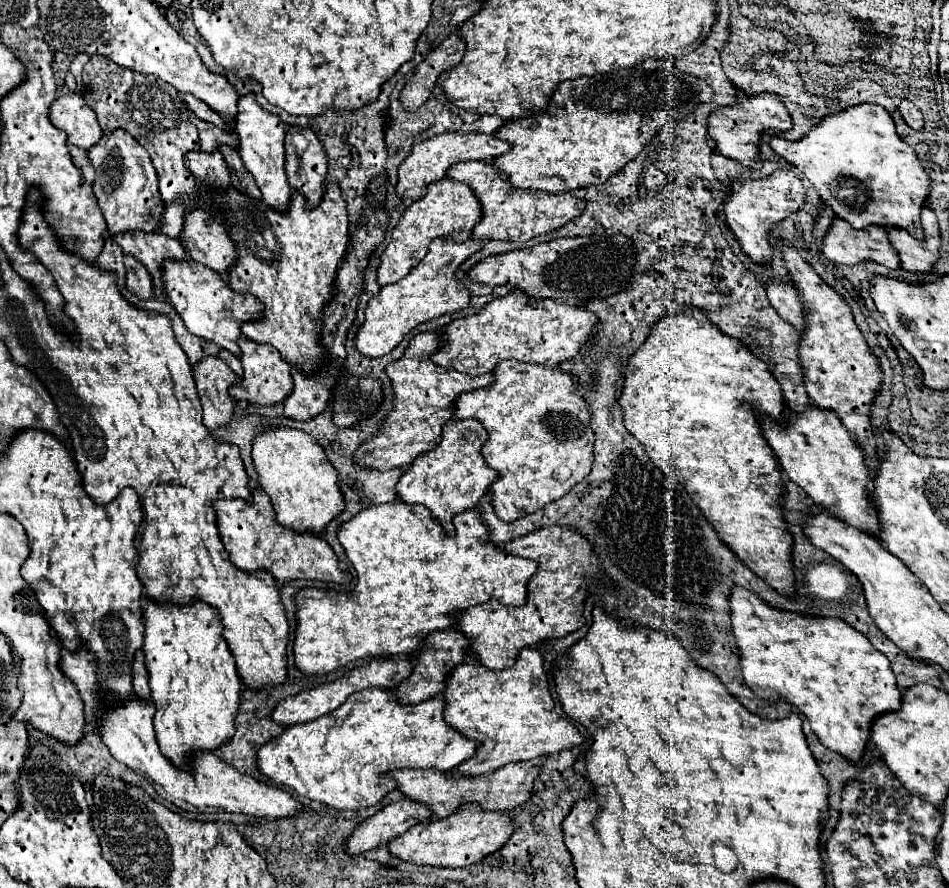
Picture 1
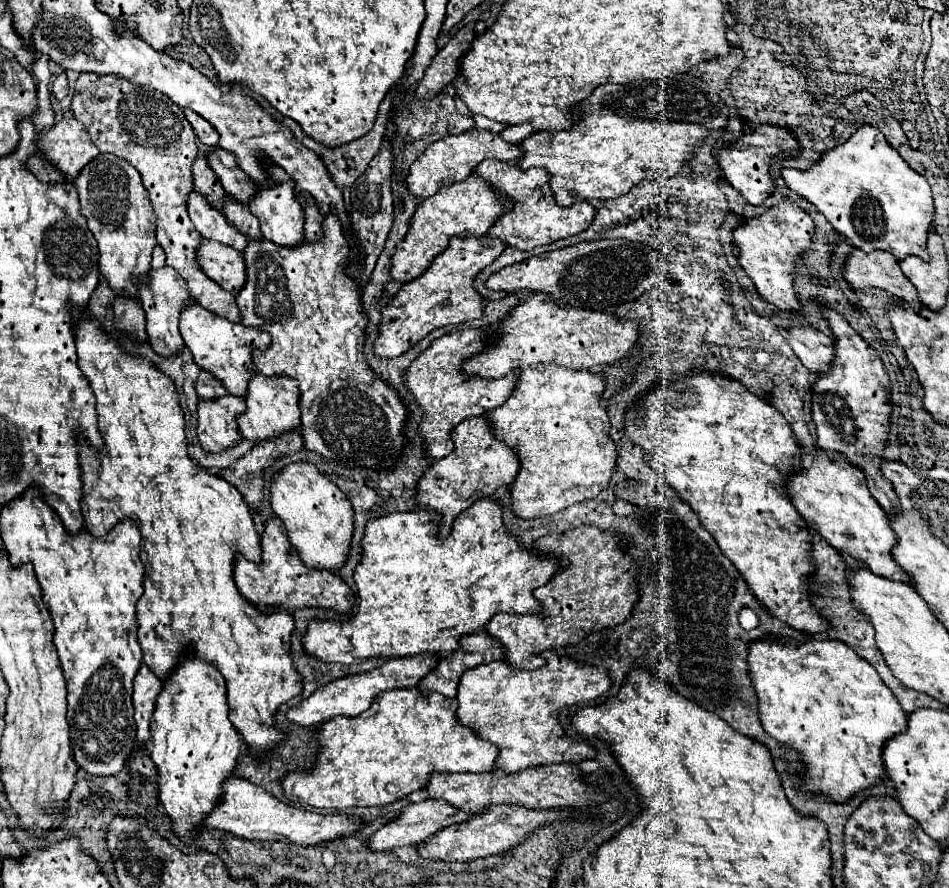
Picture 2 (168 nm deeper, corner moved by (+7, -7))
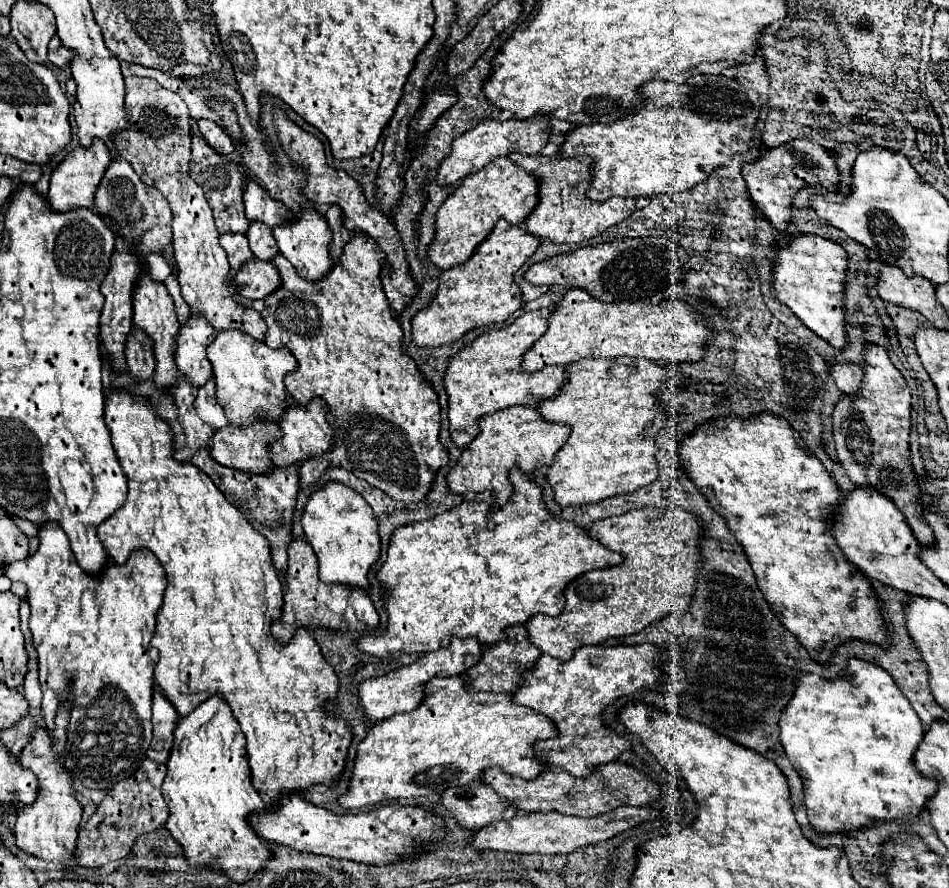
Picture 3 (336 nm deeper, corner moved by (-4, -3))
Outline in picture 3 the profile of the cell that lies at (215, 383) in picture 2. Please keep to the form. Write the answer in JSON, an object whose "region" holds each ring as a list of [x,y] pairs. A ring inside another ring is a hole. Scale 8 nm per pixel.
{"region":[[[209,379],[197,393],[197,399],[195,399],[195,411],[197,415],[201,417],[201,421],[205,421],[213,431],[217,429],[223,429],[229,425],[225,413],[223,413],[223,407],[219,405],[217,397],[215,397],[215,381]]]}

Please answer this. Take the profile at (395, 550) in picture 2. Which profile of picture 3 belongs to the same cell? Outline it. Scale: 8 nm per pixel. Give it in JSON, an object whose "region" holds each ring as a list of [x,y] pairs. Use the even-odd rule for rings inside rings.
{"region":[[[517,467],[511,471],[511,483],[515,485],[513,497],[499,507],[497,511],[493,511],[493,493],[477,493],[471,495],[467,501],[463,501],[459,507],[455,507],[453,511],[447,511],[445,515],[437,515],[433,519],[427,519],[423,523],[411,523],[407,527],[399,527],[389,543],[389,555],[385,565],[377,571],[377,579],[387,587],[387,597],[385,597],[385,607],[389,613],[389,627],[383,635],[379,637],[361,637],[357,641],[357,647],[365,653],[371,653],[375,657],[391,657],[391,655],[399,655],[399,653],[427,653],[427,651],[437,651],[441,647],[447,647],[451,643],[451,637],[477,637],[483,645],[493,645],[505,639],[505,629],[515,625],[515,623],[527,623],[529,617],[543,613],[549,617],[557,617],[563,611],[565,605],[565,597],[563,597],[563,589],[567,587],[569,581],[577,579],[579,575],[593,571],[593,569],[607,569],[611,565],[619,565],[623,563],[623,555],[615,553],[611,549],[605,549],[595,537],[589,535],[587,529],[577,527],[575,523],[569,523],[565,519],[557,519],[555,515],[549,513],[545,501],[543,501],[543,489],[523,471],[517,471]]]}

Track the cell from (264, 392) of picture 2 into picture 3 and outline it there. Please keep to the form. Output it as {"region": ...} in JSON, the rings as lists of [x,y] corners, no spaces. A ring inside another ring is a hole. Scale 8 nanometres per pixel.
{"region":[[[315,397],[309,405],[301,407],[297,403],[291,403],[291,407],[283,413],[281,417],[281,431],[283,437],[279,441],[275,441],[269,449],[269,455],[273,459],[273,463],[281,469],[289,469],[293,465],[301,465],[303,461],[311,459],[311,457],[321,457],[323,453],[331,451],[331,443],[333,443],[333,427],[327,423],[327,405],[323,403],[321,397]]]}

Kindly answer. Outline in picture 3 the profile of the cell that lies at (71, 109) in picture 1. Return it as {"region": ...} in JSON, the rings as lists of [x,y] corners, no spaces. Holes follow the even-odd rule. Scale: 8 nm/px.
{"region":[[[103,141],[93,143],[93,147],[77,147],[65,161],[53,171],[51,175],[51,185],[47,193],[47,203],[53,207],[57,213],[65,213],[77,207],[93,209],[95,205],[95,191],[101,183],[101,175],[105,175],[105,167],[111,163],[111,153],[105,147]]]}

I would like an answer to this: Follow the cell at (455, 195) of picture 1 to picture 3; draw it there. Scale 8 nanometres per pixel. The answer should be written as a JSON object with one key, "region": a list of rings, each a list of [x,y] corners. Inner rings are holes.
{"region":[[[509,157],[491,161],[491,177],[487,177],[487,171],[481,169],[463,181],[465,183],[453,191],[437,213],[437,233],[429,247],[429,259],[441,269],[465,263],[473,255],[473,249],[489,237],[499,219],[505,219],[511,225],[521,225],[539,203],[537,177],[515,165]]]}

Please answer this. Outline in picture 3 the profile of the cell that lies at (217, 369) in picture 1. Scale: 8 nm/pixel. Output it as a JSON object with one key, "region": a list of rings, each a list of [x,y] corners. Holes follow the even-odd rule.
{"region":[[[257,421],[257,423],[253,423],[251,427],[245,427],[245,429],[229,425],[225,429],[215,431],[213,445],[211,445],[211,457],[225,467],[263,475],[263,473],[269,473],[275,467],[273,461],[269,459],[269,443],[273,443],[273,439],[277,439],[277,435],[281,435],[279,425],[267,423],[267,421]]]}

